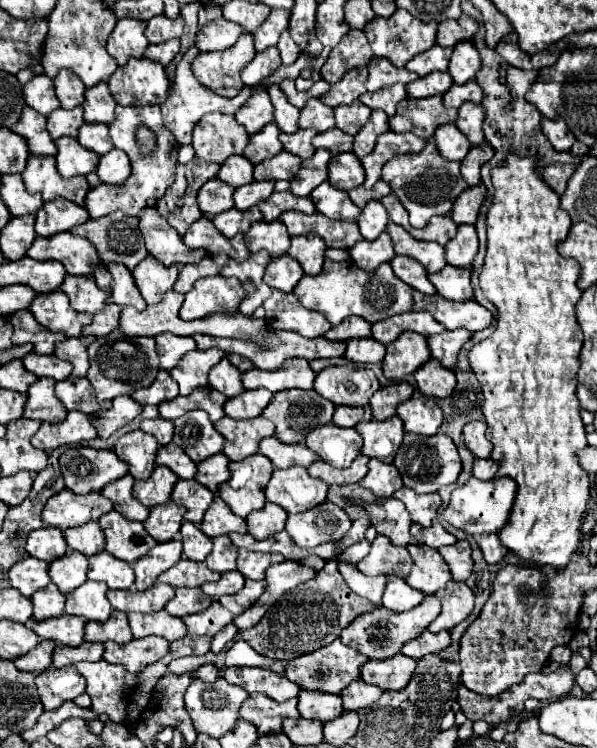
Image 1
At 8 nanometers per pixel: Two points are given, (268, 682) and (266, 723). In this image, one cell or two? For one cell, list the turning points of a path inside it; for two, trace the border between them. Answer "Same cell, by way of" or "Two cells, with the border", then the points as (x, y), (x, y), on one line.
Two cells, with the border (249, 695), (260, 693), (279, 703), (298, 698)

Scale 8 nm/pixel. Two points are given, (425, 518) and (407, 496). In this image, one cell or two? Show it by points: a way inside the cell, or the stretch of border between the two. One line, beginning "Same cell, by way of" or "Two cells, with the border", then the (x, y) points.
Same cell, by way of (417, 507)

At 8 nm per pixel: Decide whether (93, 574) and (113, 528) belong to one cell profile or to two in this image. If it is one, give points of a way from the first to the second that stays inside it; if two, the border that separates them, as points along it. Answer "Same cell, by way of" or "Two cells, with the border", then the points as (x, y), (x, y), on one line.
Two cells, with the border (104, 550), (113, 557), (126, 561), (132, 566)

